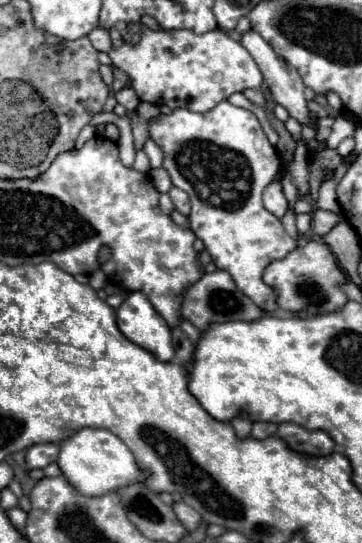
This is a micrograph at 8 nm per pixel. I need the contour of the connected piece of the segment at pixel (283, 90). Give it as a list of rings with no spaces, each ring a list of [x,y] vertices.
[[[254,29],[242,33],[240,43],[254,57],[274,101],[282,105],[290,113],[290,117],[294,117],[300,125],[316,127],[316,121],[310,117],[310,111],[306,107],[304,83],[300,81],[296,69],[290,69],[286,61],[278,57],[272,51],[272,47]]]

